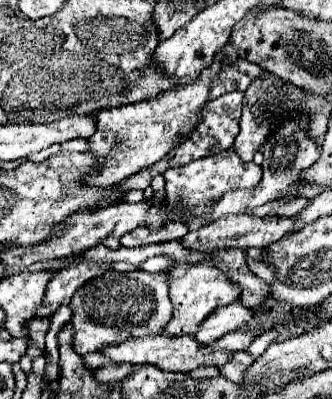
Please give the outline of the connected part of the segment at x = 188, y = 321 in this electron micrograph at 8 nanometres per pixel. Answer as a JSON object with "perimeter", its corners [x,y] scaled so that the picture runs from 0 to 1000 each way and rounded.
{"perimeter":[[[608,649],[608,659],[524,659],[506,679],[512,749],[524,764],[524,794],[500,820],[506,840],[584,840],[620,794],[651,774],[693,764],[723,739],[717,714],[699,699],[681,699],[681,689],[669,689],[669,679],[657,679],[627,649]]]}

